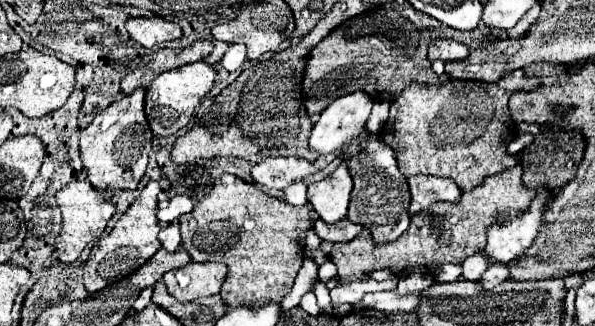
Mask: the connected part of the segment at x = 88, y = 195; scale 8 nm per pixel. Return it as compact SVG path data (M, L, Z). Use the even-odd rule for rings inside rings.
M86 179L82 183L72 181L68 187L58 191L56 203L62 211L62 229L56 237L54 249L58 253L58 261L74 263L80 257L80 253L84 251L84 247L90 241L96 241L104 233L104 229L106 229L110 217L114 215L116 207L114 207L112 201L106 201L100 193L94 193L94 189L90 189L90 183Z

